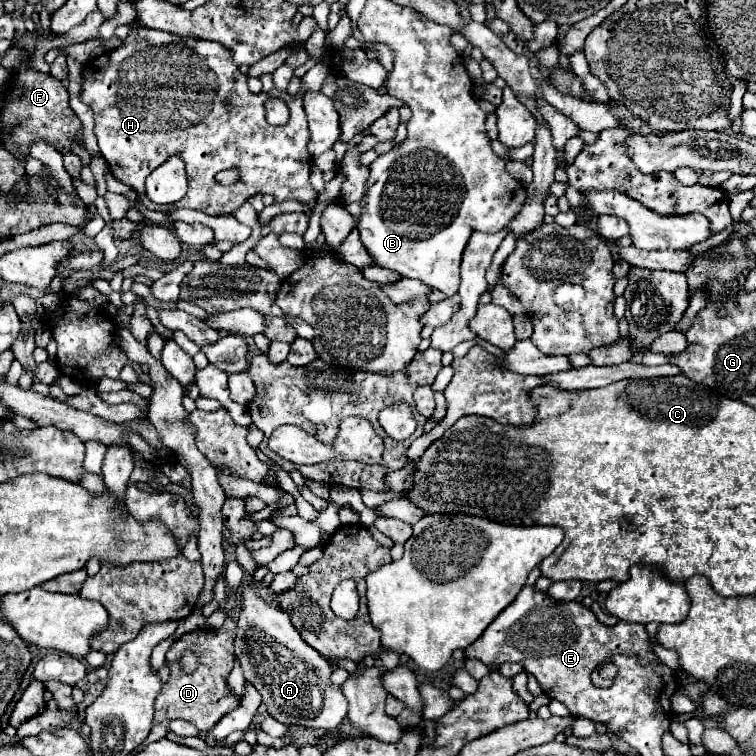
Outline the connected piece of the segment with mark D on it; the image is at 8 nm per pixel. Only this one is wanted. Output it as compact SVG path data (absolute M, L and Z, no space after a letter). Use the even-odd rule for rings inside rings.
M230 617L224 621L222 629L218 629L218 631L204 633L204 629L196 629L192 633L182 635L178 641L174 641L170 651L166 653L166 661L170 663L170 677L168 677L166 685L162 687L160 695L156 697L154 723L160 723L164 719L168 719L168 721L184 719L184 721L190 721L192 725L196 725L200 731L208 731L226 713L236 709L238 697L228 689L228 685L224 681L234 665L234 621ZM186 649L194 651L198 657L198 667L194 673L184 673L178 665L180 657Z

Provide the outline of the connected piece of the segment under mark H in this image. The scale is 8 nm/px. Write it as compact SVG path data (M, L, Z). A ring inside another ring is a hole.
M146 27L138 29L140 33L130 33L118 49L104 51L100 57L90 59L82 71L82 91L80 101L94 111L94 133L100 145L100 153L108 163L110 173L124 185L132 187L140 201L148 209L170 211L174 209L196 209L208 215L230 215L238 209L246 199L256 193L274 195L276 203L286 199L296 199L314 205L318 193L310 185L310 169L312 155L306 145L310 141L310 129L304 115L304 95L308 91L320 91L324 79L330 73L330 67L324 61L318 61L304 77L302 89L296 95L288 91L272 89L274 97L280 97L290 107L290 121L286 127L272 127L264 117L264 103L270 99L268 93L250 93L248 77L238 71L232 61L232 53L214 41L176 37L164 31L152 31ZM178 155L186 165L188 175L188 193L170 205L156 205L144 193L146 177L160 167L168 157ZM222 169L238 169L238 181L234 185L220 185L214 175Z

